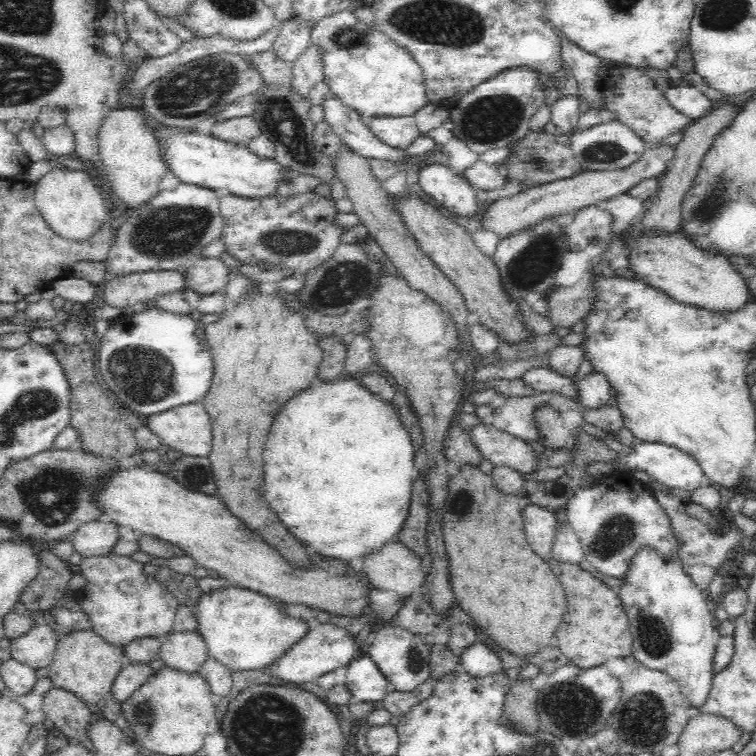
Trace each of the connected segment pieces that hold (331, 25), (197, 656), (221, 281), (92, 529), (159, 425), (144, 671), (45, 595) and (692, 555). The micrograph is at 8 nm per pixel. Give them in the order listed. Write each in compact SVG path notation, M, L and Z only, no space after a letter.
M349 9L325 16L311 27L309 44L318 45L322 49L323 81L329 86L329 92L336 94L346 106L357 110L362 118L415 117L418 110L429 103L422 69L415 58L378 30L376 24L366 25Z
M172 631L162 639L159 657L166 667L199 672L200 666L209 657L206 641L198 631Z
M197 257L184 273L186 288L199 295L221 292L228 284L228 266L220 257Z
M107 519L87 522L73 532L73 550L83 558L107 555L120 538L118 530L119 526Z
M199 402L182 404L170 410L150 415L147 426L154 434L162 439L162 444L180 451L187 456L204 456L212 450L212 421L208 416L208 411Z
M128 663L123 666L114 679L111 694L121 704L139 687L146 682L155 672L150 667L150 663Z
M52 551L38 553L38 574L21 592L19 602L29 611L47 611L58 605L73 575L68 561L60 559Z
M652 490L652 495L656 497L656 501L666 509L668 517L670 517L670 527L678 539L678 558L681 560L684 572L690 576L692 582L698 590L706 590L714 576L716 570L721 567L727 559L727 552L736 551L739 548L739 542L743 538L742 531L737 527L732 528L726 534L714 533L712 530L696 518L692 518L685 509L686 501L678 496L668 496L659 490Z

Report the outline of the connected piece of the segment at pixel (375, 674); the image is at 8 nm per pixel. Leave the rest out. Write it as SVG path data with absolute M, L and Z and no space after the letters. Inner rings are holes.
M358 654L356 658L349 662L345 685L353 694L353 698L360 702L376 702L382 700L389 693L386 691L386 688L388 688L387 678L368 654Z

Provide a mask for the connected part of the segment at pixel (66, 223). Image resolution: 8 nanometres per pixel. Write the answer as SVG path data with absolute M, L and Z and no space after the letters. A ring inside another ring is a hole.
M57 164L52 165L52 169L38 178L35 185L35 205L42 213L44 220L50 226L54 233L62 238L72 240L84 240L91 234L94 234L101 228L101 224L108 219L108 208L102 199L102 191L100 191L99 182L90 170L70 170Z

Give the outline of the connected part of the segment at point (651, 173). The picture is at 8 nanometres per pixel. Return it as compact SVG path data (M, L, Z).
M660 143L646 149L636 162L623 169L613 171L585 169L580 174L575 174L570 178L542 183L538 186L528 186L526 190L522 190L517 195L488 202L480 214L482 225L484 225L484 229L495 232L500 240L509 234L533 227L543 218L555 217L585 206L596 205L602 200L626 193L626 190L630 190L632 186L636 186L638 182L642 182L646 178L660 176L668 168L670 160L674 158L674 152L675 146Z

